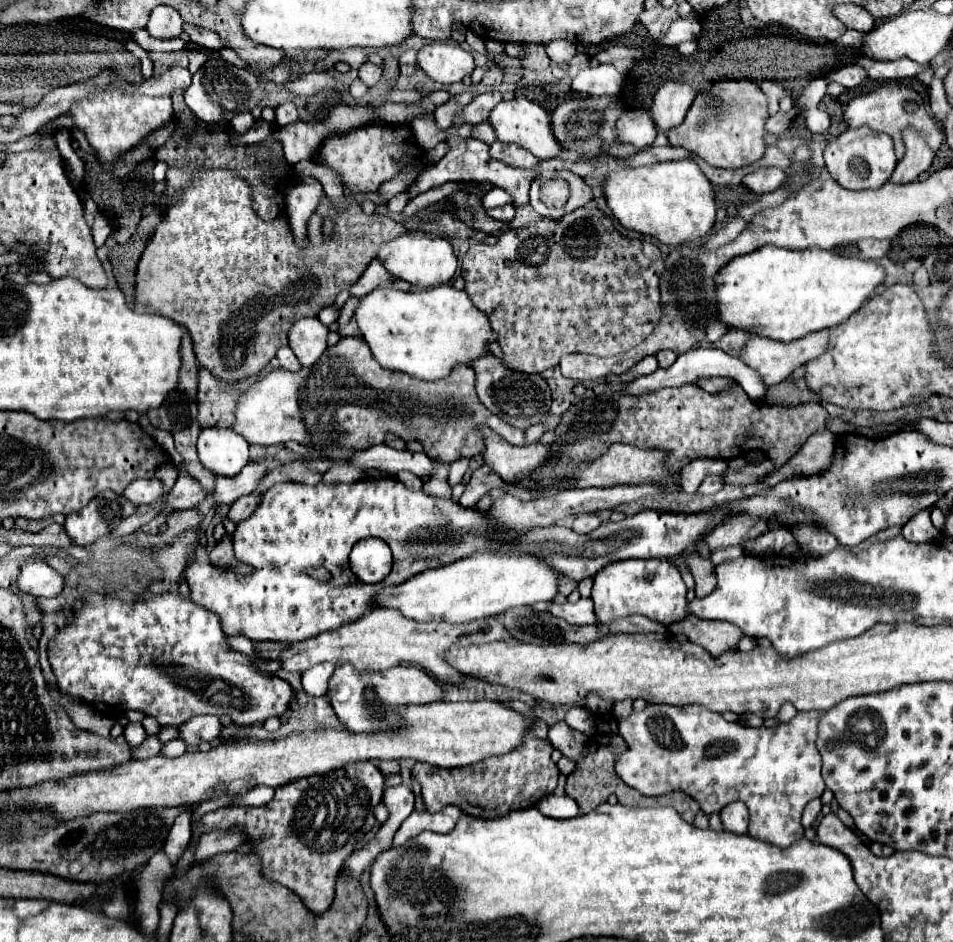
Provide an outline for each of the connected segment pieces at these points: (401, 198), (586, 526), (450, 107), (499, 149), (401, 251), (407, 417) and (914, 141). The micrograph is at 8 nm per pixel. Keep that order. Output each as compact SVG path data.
M404 190L404 192L400 192L398 196L394 196L390 202L388 202L388 208L390 208L390 212L394 212L394 214L400 214L402 212L402 208L408 204L408 192Z
M590 512L590 514L578 514L576 518L574 518L574 532L578 532L578 534L588 534L588 532L592 532L592 530L596 530L598 526L602 524L602 518L598 516L598 514L594 514L594 512Z
M466 90L466 92L462 92L460 96L454 96L454 98L450 98L446 104L438 106L438 108L434 110L438 130L448 130L448 128L452 126L454 114L456 114L458 110L462 110L466 104L470 104L478 94L480 94L478 90L474 90L474 92L472 92L472 90Z
M492 142L490 144L490 156L494 160L506 162L510 166L518 166L518 168L534 168L540 160L536 156L532 156L528 150L524 150L520 144L508 144L508 142Z
M416 232L416 234L402 234L396 240L384 242L378 250L378 260L384 264L384 268L400 278L406 280L418 288L432 288L432 286L440 286L448 280L454 278L456 268L458 268L458 260L452 252L452 244L436 234L426 234L426 232Z
M342 338L334 348L326 350L322 362L300 368L298 372L288 372L284 368L270 370L262 374L240 398L236 404L236 422L232 430L246 438L248 444L256 446L274 446L294 440L304 446L340 446L340 456L348 456L350 450L366 450L374 444L384 442L384 434L392 432L402 440L418 438L424 444L424 452L442 462L454 462L458 458L472 458L484 450L484 440L478 436L476 426L486 424L496 430L502 438L512 444L524 446L524 430L518 430L496 414L492 414L478 398L474 388L474 370L470 366L456 366L448 378L436 382L416 380L406 374L396 374L392 370L384 370L370 354L366 342L362 338Z
M904 128L902 130L902 140L906 146L906 154L904 158L898 162L894 174L892 174L892 182L896 184L904 184L904 182L912 182L916 180L922 172L926 172L934 160L934 150L928 146L926 138L914 130L914 128Z

